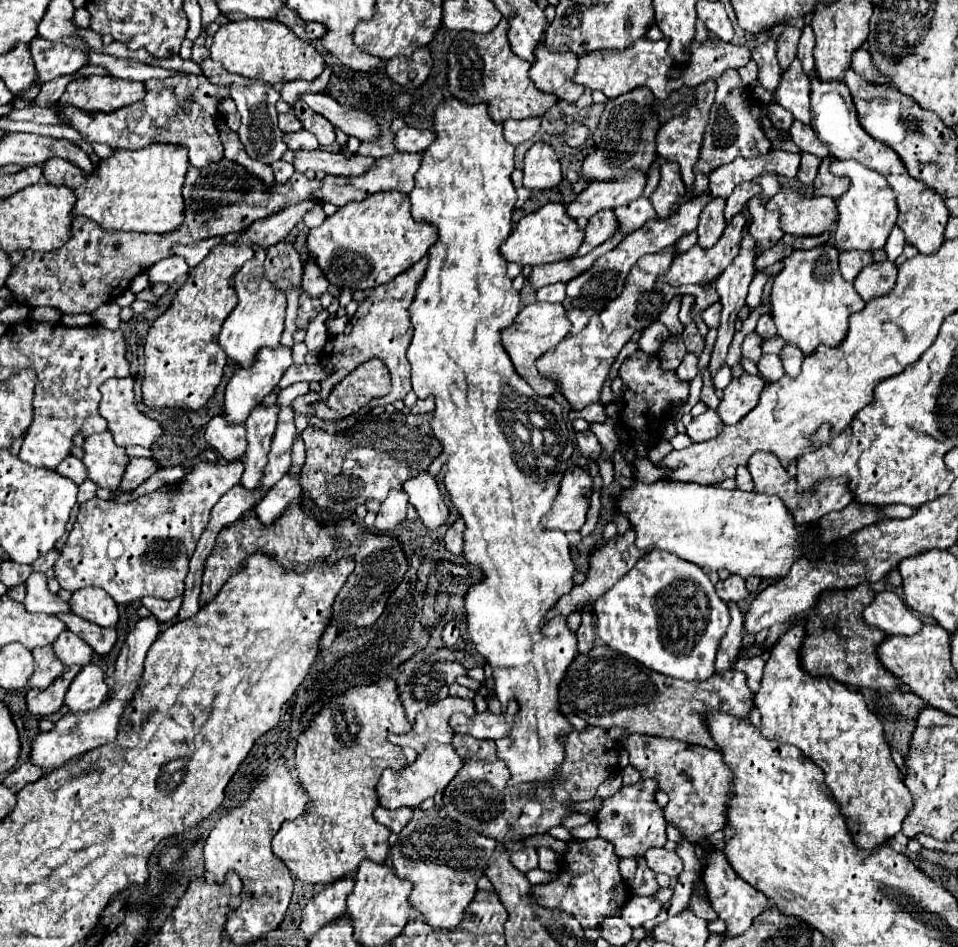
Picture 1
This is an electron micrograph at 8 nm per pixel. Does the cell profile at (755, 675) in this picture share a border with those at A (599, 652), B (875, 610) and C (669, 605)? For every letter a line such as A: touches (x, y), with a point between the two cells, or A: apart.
A: touches (745, 679)
B: apart
C: apart

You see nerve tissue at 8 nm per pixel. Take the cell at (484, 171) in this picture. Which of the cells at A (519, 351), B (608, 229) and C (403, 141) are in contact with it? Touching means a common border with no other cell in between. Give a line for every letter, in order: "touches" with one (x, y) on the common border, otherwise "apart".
A: touches (512, 362)
B: apart
C: touches (433, 140)

